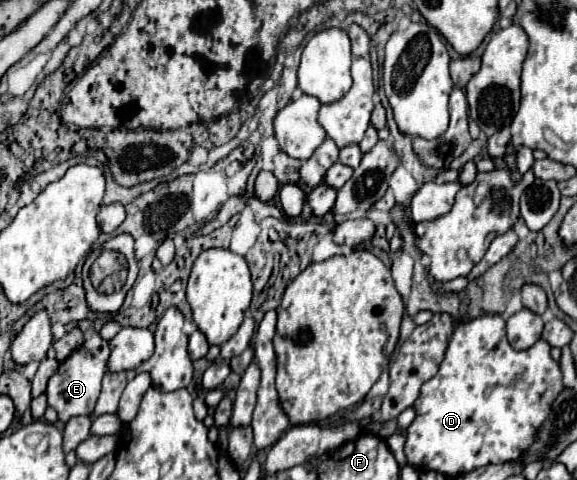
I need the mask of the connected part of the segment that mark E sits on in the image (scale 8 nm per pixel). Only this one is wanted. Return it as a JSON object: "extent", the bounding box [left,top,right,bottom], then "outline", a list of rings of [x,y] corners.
{"extent":[46,333,110,423],"outline":[[[94,333],[90,339],[86,339],[80,345],[80,349],[76,349],[72,353],[72,357],[68,357],[68,361],[60,363],[58,371],[50,377],[48,389],[46,389],[48,405],[56,409],[60,421],[66,423],[70,417],[94,413],[94,405],[96,405],[98,395],[100,395],[100,383],[102,383],[102,377],[106,371],[108,355],[110,355],[108,341],[104,341],[98,333]]]}

